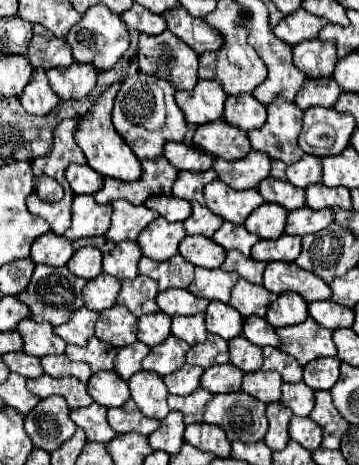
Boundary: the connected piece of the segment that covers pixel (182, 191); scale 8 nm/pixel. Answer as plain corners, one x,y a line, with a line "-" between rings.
213,169
205,171
205,173
179,173
175,185
173,185
173,195
179,199
187,199
187,201
197,201
201,205
205,205
205,197
203,197
203,187
207,183
211,183
213,179
217,179
217,173

